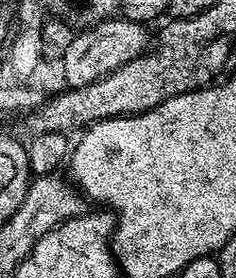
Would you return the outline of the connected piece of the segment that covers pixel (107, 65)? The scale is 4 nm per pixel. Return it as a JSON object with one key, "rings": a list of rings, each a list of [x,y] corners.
{"rings":[[[113,16],[95,26],[81,29],[75,33],[72,42],[60,59],[62,74],[70,88],[85,87],[100,78],[105,78],[112,71],[116,71],[122,64],[134,60],[139,54],[145,53],[150,46],[150,34],[147,25],[132,22],[123,16]]]}

